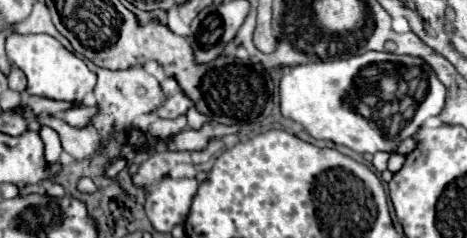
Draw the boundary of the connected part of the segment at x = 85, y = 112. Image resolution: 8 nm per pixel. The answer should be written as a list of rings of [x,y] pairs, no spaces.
[[[86,105],[74,107],[74,109],[66,111],[64,121],[68,121],[72,127],[84,127],[94,113],[96,113],[96,107],[86,107]]]

